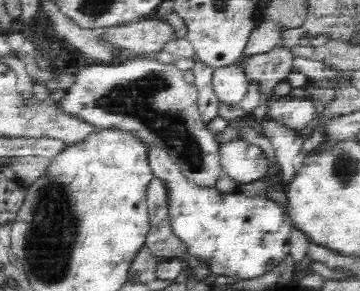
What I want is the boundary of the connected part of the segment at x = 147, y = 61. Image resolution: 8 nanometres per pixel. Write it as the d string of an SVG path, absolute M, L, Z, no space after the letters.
M130 55L119 63L90 62L89 66L76 73L74 82L66 88L64 99L57 101L55 108L74 119L84 120L95 128L134 130L134 134L149 146L166 151L188 178L188 182L208 187L214 186L222 175L222 166L217 151L219 141L200 117L198 94L194 84L185 80L183 71L178 71L172 64L162 64L154 56Z

